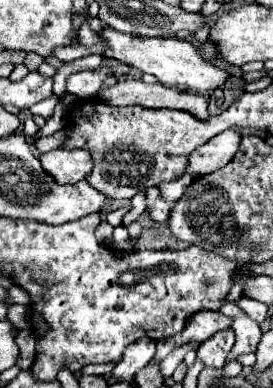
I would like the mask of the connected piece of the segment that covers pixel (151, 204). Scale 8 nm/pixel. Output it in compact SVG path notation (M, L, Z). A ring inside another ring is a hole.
M156 187L144 189L144 195L146 195L146 209L148 209L150 217L158 223L166 221L168 213L172 209L172 203L168 203L166 199L160 199L160 189L156 189Z

